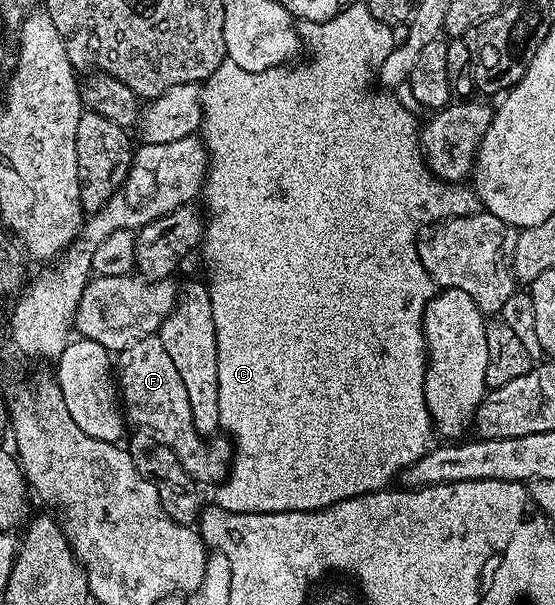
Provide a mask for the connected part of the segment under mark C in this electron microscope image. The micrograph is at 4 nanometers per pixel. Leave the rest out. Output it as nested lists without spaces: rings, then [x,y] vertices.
[[[318,29],[318,61],[298,64],[253,73],[244,71],[244,67],[236,67],[236,63],[227,59],[201,86],[200,136],[210,154],[210,164],[200,194],[201,200],[206,200],[207,209],[200,254],[210,268],[208,288],[212,299],[212,323],[216,323],[220,426],[227,429],[225,432],[234,450],[230,476],[215,488],[218,490],[212,501],[224,511],[233,513],[312,511],[365,493],[376,493],[387,488],[393,477],[395,480],[403,469],[416,463],[416,459],[431,449],[436,434],[424,399],[426,336],[422,330],[422,316],[426,305],[436,295],[436,286],[422,266],[418,240],[423,231],[443,221],[483,212],[482,201],[473,188],[442,181],[430,172],[422,156],[420,121],[394,98],[393,92],[375,91],[374,101],[366,101],[366,97],[362,97],[358,89],[350,89],[346,81],[338,85],[338,61],[322,61],[322,29]]]

